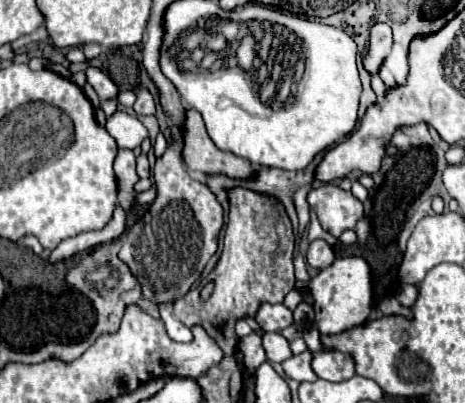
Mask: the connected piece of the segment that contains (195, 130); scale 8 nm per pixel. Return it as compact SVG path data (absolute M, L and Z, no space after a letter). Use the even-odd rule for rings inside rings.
M197 111L185 115L185 145L183 159L195 175L227 175L231 179L255 179L259 169L249 161L239 159L231 153L219 151L207 135L205 123Z

